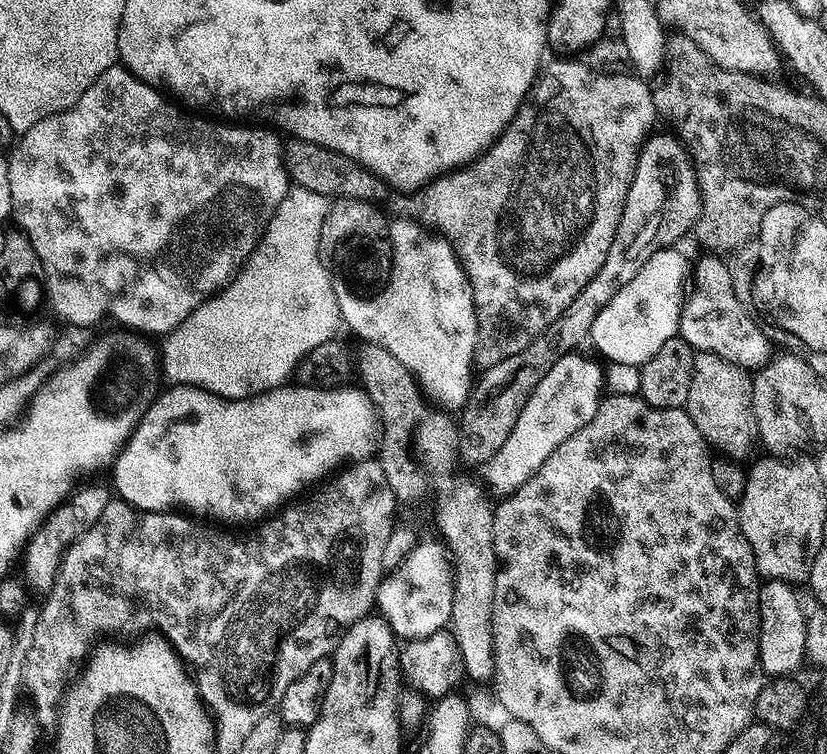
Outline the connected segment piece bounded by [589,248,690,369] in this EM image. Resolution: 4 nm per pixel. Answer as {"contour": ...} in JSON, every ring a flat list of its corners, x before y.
{"contour":[[659,248,646,260,642,270,638,272,621,290,603,306,591,327,589,339,603,359,608,358,613,365,632,365,639,369,646,366,648,357,653,356,665,342,675,339,679,332,686,328,689,315,684,306,686,300,682,296,674,296,674,260,668,248]]}

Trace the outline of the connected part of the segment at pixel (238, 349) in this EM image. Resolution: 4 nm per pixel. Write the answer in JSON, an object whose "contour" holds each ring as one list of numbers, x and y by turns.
{"contour":[[301,186,289,187,286,198,278,206,278,210,270,218,270,222,264,227,264,234,260,238,260,243,256,245,253,252,248,255,243,268,202,306,198,306,194,311,183,320,181,324,167,333,164,344,164,376,168,382,175,382,180,386,190,388,201,388,207,392,214,393,215,396,221,396,223,400,244,400,247,396,256,396,260,392,269,392,271,388,278,388,289,383,288,380,299,369,301,360,306,353,314,350,314,346,322,346,322,342,333,339,336,333,336,292,332,289,332,280,328,277,329,269,320,260,320,251,318,242,322,234,322,222,328,213,329,197,320,192,306,189]]}

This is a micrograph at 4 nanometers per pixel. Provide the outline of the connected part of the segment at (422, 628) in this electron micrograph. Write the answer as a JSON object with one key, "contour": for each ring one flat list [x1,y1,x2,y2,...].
{"contour":[[421,541,380,581,376,608,398,638,419,642,447,627,453,612,454,591,454,572,443,543]]}

